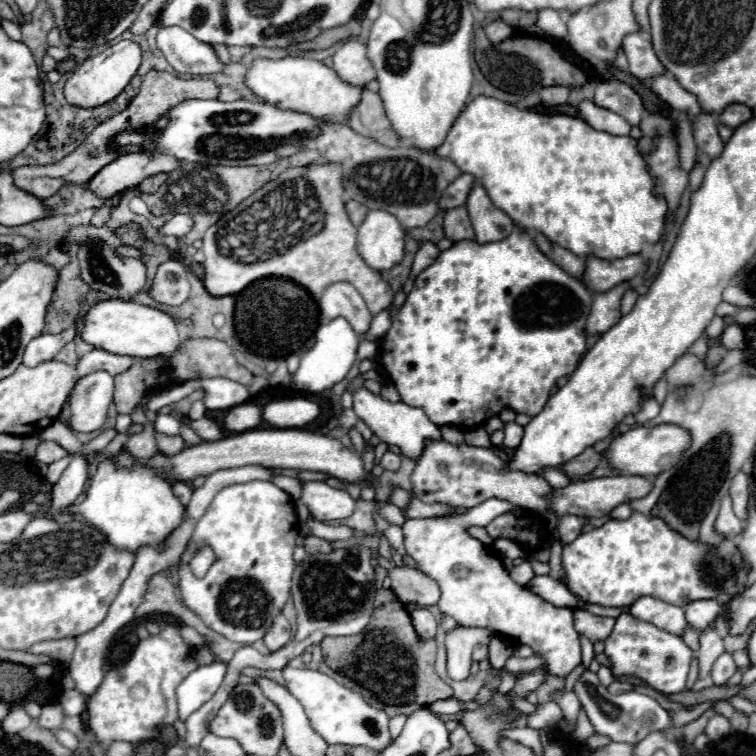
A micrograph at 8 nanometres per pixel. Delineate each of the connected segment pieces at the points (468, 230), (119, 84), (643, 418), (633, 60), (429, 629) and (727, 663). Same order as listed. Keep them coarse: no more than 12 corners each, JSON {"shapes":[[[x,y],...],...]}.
{"shapes":[[[464,206],[446,210],[444,232],[452,242],[474,240]],[[130,40],[78,64],[64,84],[68,104],[98,108],[138,72]],[[654,398],[642,402],[642,410],[634,416],[636,424],[646,424],[660,412]],[[640,34],[624,38],[630,74],[642,82],[666,72],[652,42]],[[426,608],[410,612],[412,626],[422,640],[436,636],[438,622]],[[730,654],[722,656],[712,666],[712,680],[716,686],[728,682],[734,672]]]}

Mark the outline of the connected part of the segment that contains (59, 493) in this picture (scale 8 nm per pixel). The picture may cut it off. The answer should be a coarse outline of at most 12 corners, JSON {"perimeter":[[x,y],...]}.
{"perimeter":[[72,456],[52,486],[50,516],[74,506],[88,480],[88,462]]}

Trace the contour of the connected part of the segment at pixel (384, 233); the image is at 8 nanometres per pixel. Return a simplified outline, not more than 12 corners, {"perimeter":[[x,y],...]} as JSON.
{"perimeter":[[384,210],[358,228],[358,252],[376,272],[404,258],[404,230]]}

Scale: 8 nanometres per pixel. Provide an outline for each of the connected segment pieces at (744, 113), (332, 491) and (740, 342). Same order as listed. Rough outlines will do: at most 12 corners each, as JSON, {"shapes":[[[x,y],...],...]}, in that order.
{"shapes":[[[730,104],[720,122],[738,128],[752,118],[752,110],[744,104]],[[304,482],[300,498],[322,522],[354,512],[344,488]],[[730,324],[722,332],[722,344],[726,350],[742,348],[742,328]]]}

